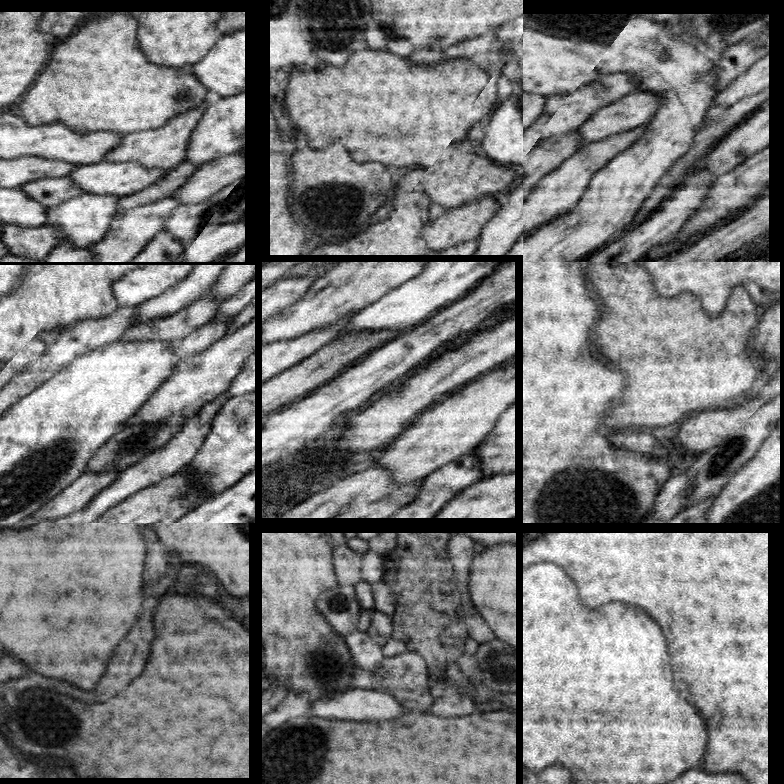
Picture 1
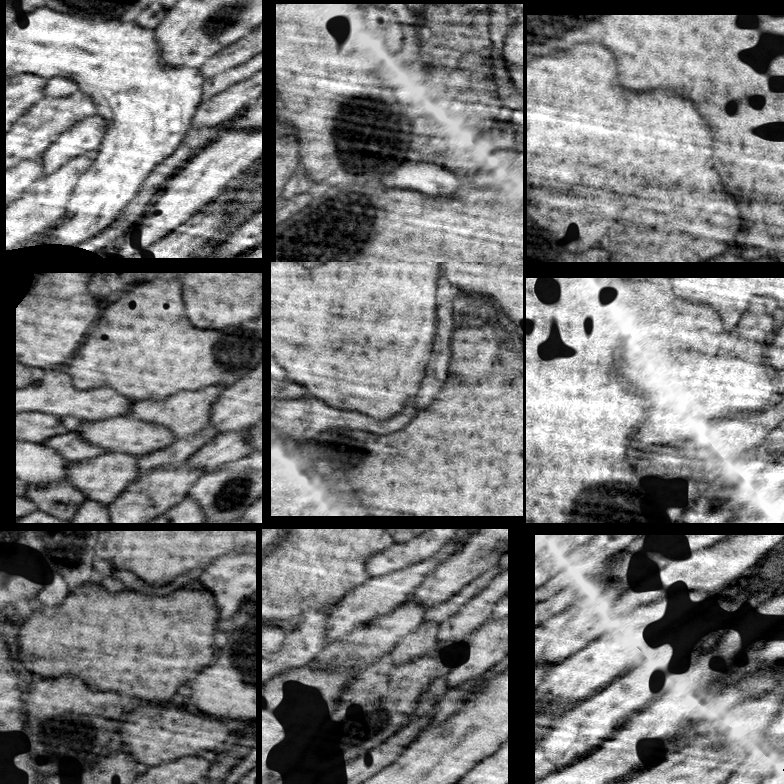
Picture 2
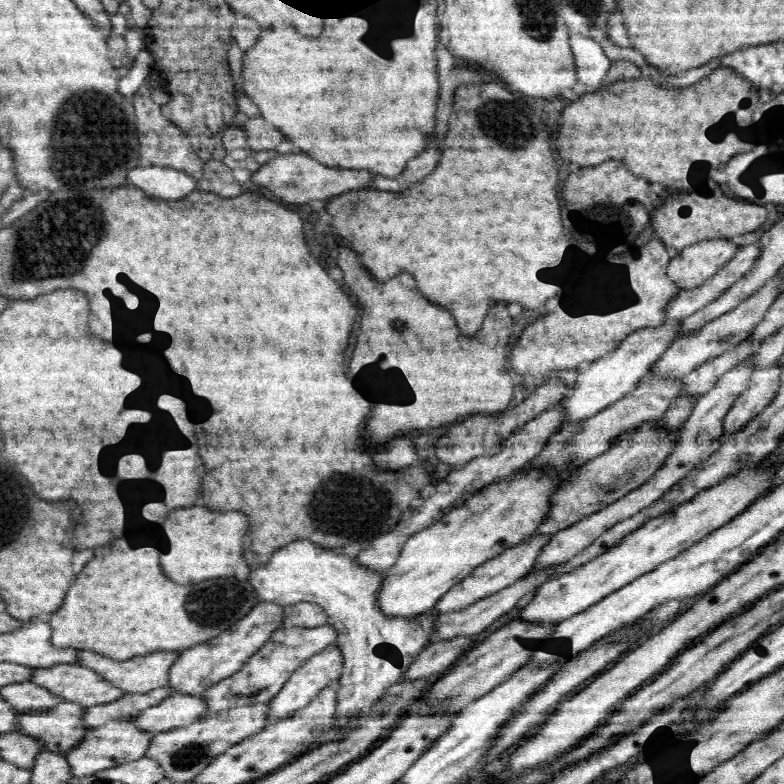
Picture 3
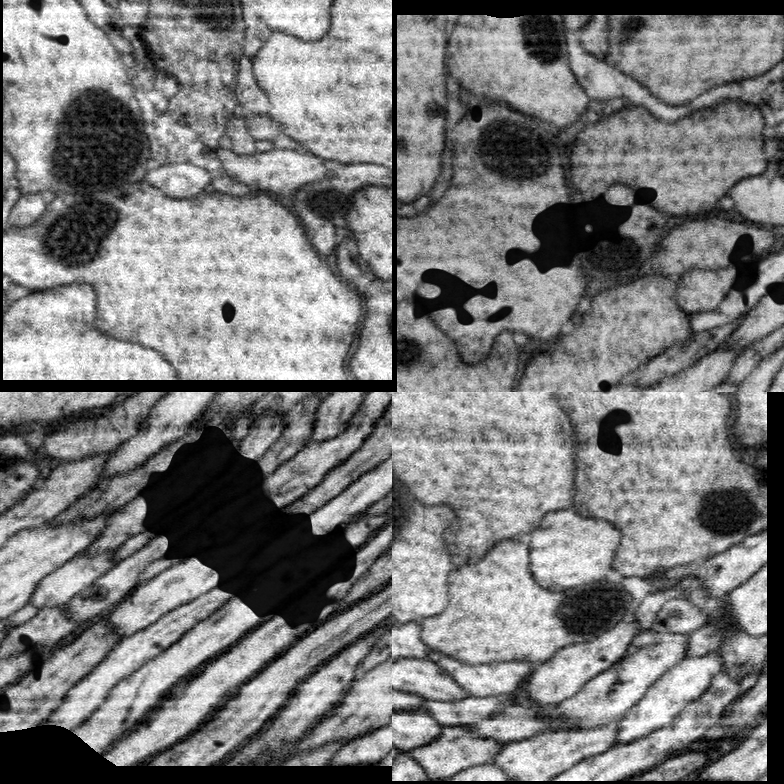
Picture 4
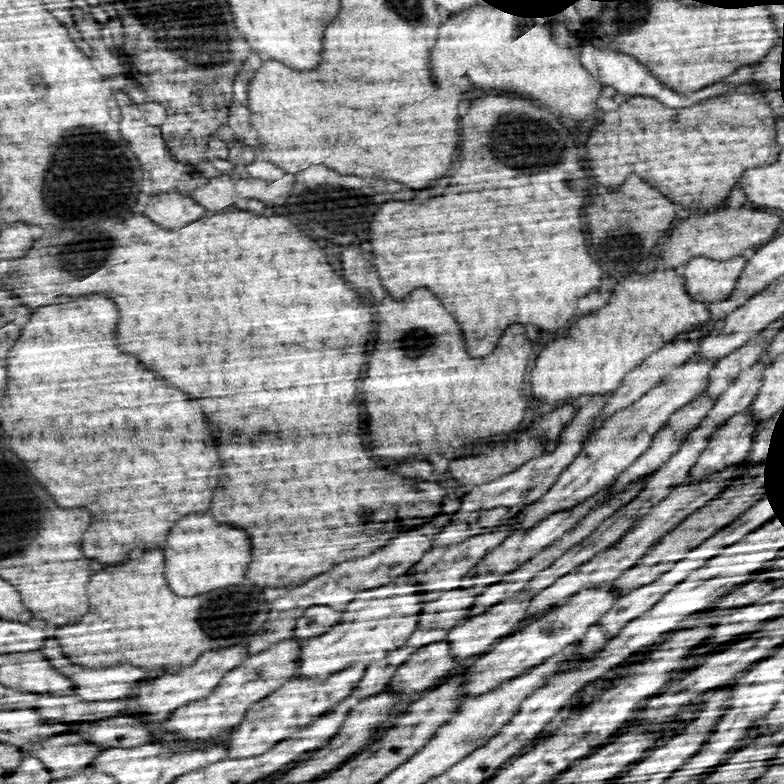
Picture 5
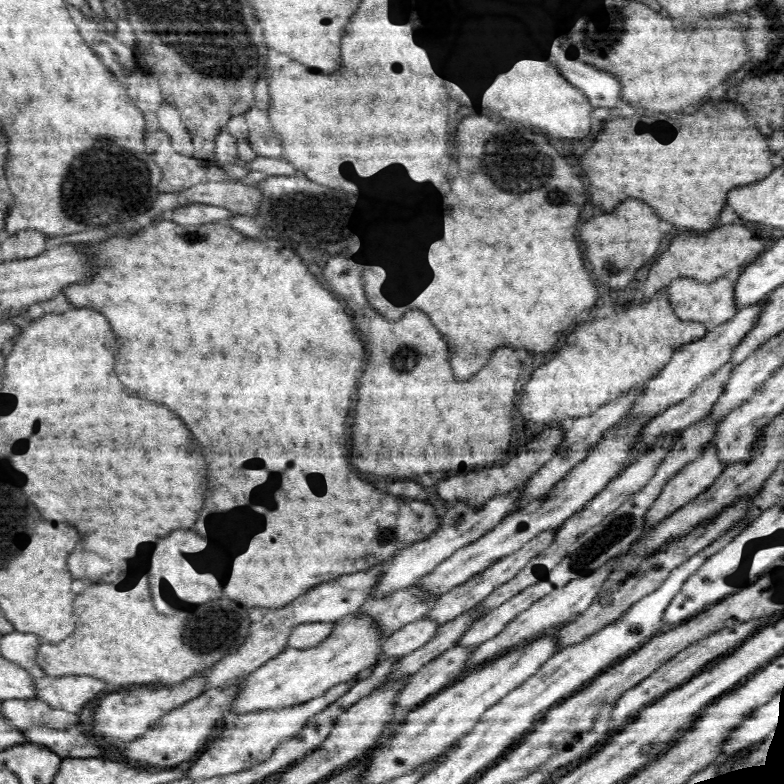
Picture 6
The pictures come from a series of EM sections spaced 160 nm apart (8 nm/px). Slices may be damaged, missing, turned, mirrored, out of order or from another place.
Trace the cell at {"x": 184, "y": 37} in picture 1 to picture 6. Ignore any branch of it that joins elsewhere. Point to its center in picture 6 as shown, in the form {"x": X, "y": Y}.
{"x": 184, "y": 570}

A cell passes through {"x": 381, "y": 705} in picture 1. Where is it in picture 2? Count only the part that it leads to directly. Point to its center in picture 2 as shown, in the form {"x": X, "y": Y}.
{"x": 430, "y": 178}

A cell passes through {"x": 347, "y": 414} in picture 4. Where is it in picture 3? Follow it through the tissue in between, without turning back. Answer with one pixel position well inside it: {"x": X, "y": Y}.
{"x": 764, "y": 385}

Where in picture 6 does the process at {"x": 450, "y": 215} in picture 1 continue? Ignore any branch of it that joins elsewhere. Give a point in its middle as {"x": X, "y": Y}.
{"x": 713, "y": 302}

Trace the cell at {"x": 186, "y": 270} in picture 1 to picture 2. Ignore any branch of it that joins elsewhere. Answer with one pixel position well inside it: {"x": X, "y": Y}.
{"x": 432, "y": 542}

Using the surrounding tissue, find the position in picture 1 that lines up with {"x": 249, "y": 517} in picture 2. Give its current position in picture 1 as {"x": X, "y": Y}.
{"x": 223, "y": 237}

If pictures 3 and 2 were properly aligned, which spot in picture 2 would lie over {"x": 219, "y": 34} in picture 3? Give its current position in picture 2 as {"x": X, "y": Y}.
{"x": 490, "y": 32}

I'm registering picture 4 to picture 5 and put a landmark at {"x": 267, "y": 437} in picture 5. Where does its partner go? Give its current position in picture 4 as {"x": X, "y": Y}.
{"x": 629, "y": 440}

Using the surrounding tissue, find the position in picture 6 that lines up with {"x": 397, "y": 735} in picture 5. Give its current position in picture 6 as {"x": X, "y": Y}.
{"x": 384, "y": 742}

